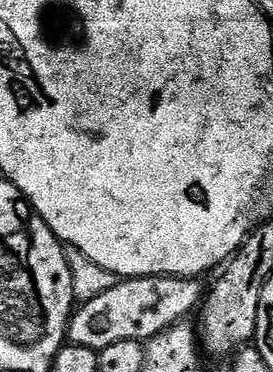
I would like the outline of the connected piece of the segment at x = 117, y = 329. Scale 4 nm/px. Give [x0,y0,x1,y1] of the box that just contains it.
[67,275,203,352]

